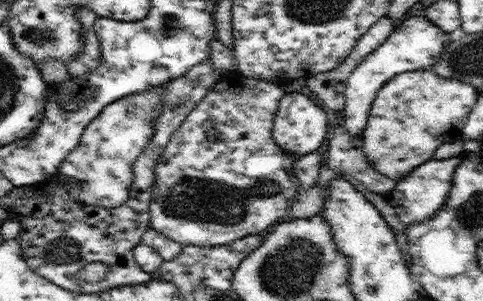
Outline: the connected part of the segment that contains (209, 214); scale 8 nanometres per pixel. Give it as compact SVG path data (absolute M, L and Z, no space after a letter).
M236 70L225 72L187 114L155 163L150 227L182 247L191 244L215 247L260 234L267 227L276 225L290 208L297 189L301 188L294 172L295 156L277 145L272 134L275 108L285 94L283 87L276 83L245 77Z

